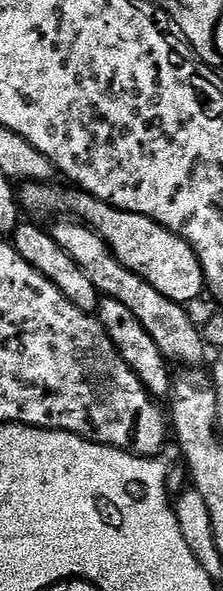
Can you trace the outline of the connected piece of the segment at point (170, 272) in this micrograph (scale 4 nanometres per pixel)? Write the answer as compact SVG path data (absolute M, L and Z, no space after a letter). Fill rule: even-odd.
M28 180L19 187L21 207L32 214L56 214L52 216L75 215L92 230L98 232L106 240L115 256L130 272L142 276L162 296L181 304L189 304L206 290L202 264L192 250L192 245L182 240L174 232L160 226L141 214L119 210L108 202L98 200L92 194L85 194L76 188L63 190L60 186L52 186L48 180ZM73 210L73 212L71 211ZM76 213L76 214L75 214Z

